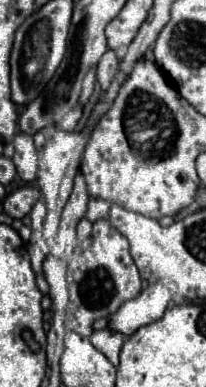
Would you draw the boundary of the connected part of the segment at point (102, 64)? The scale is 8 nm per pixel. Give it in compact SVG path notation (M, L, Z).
M108 49L102 59L98 61L98 69L96 69L96 77L98 77L98 83L102 85L102 91L108 89L108 83L112 81L112 75L116 75L116 67L118 67L118 55L116 51Z

